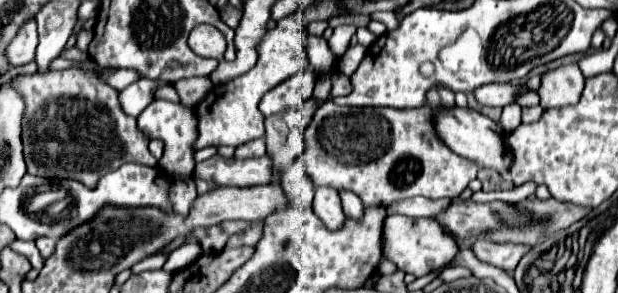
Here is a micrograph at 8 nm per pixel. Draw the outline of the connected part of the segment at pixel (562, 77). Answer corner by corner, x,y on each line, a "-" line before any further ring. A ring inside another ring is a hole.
567,64
557,70
551,70
543,76
541,88
537,90
541,96
541,106
545,110
559,106
573,106
575,102
579,102
583,86
585,78
577,64

